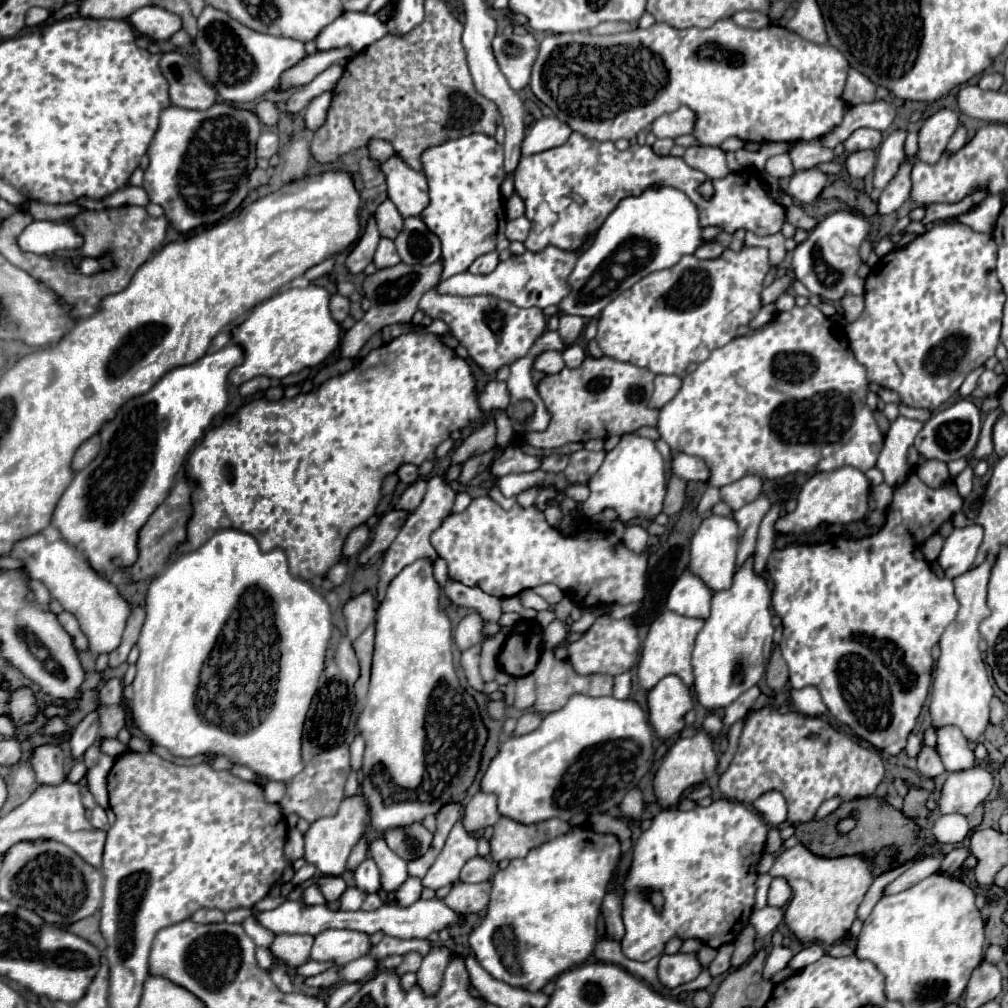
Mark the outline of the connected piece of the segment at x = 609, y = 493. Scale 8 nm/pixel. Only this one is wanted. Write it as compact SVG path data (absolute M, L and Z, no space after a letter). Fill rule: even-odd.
M624 434L620 444L606 452L600 470L588 482L590 498L582 504L586 516L600 514L604 508L614 508L620 522L630 522L634 518L654 520L662 512L662 502L666 496L666 470L664 458L656 450L654 440L636 434Z

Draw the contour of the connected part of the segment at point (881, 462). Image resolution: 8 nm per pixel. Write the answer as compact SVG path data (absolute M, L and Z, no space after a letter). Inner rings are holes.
M898 416L888 430L884 448L876 462L876 468L884 474L884 482L890 484L892 488L900 486L910 474L906 452L912 446L912 442L922 426L924 424L918 420Z

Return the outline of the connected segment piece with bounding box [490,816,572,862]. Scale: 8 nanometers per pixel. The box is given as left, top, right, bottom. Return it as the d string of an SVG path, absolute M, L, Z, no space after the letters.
M502 816L494 826L494 834L490 840L490 856L496 862L524 858L534 846L558 838L560 834L566 834L570 828L572 826L560 818L550 818L548 822L524 826Z

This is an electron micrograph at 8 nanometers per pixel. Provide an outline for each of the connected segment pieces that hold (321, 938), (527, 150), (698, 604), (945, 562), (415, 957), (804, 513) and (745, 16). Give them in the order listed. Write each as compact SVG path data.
M326 930L316 936L316 942L312 946L312 960L326 962L328 958L332 958L336 960L336 964L346 964L354 958L364 956L368 950L368 934L354 930Z
M546 116L536 120L522 142L522 154L530 156L536 152L544 152L556 146L562 146L572 134L572 128L566 122L560 122L556 116Z
M686 570L672 586L666 600L666 608L688 618L706 620L710 614L710 600L712 592L706 588L706 584Z
M980 524L954 528L954 532L944 542L942 554L938 556L938 564L942 566L948 578L956 578L970 570L978 546L982 544L982 536L984 536L984 528Z
M408 952L402 956L402 964L396 968L398 974L406 974L406 972L416 972L420 968L422 956L418 952Z
M844 466L832 472L820 472L806 480L806 484L798 492L798 506L794 512L784 514L776 520L774 528L782 534L802 534L818 528L822 522L848 524L854 520L862 520L868 514L868 480L864 472Z
M736 12L732 16L732 20L738 24L738 26L744 26L744 28L766 28L770 24L770 18L760 14L760 12Z

